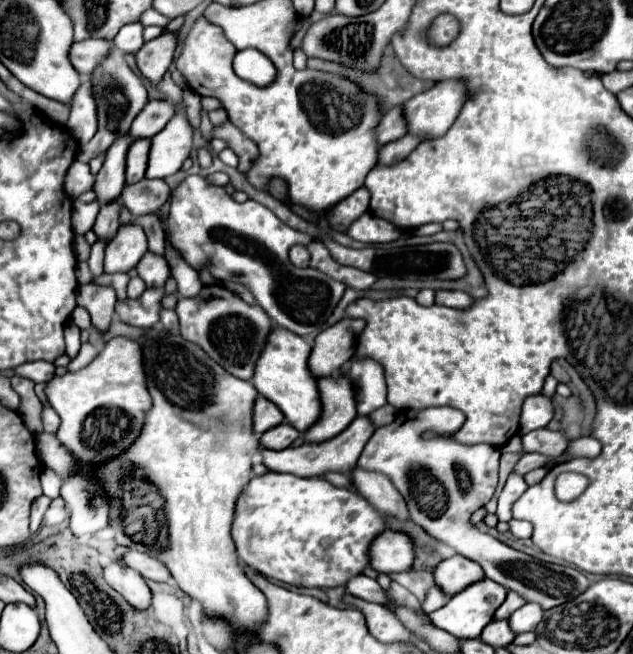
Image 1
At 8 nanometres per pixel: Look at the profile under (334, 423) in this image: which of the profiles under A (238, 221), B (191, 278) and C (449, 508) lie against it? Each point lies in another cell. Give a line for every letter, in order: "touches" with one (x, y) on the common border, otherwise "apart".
A: apart
B: apart
C: apart

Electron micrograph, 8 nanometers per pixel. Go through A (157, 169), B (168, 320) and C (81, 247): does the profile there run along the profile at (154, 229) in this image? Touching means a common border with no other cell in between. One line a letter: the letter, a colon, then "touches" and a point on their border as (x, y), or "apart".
A: apart
B: apart
C: apart

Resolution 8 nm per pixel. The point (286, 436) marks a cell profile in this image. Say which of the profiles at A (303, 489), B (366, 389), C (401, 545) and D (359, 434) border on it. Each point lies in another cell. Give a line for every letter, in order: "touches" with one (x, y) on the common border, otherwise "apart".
A: apart
B: apart
C: apart
D: touches (275, 449)

